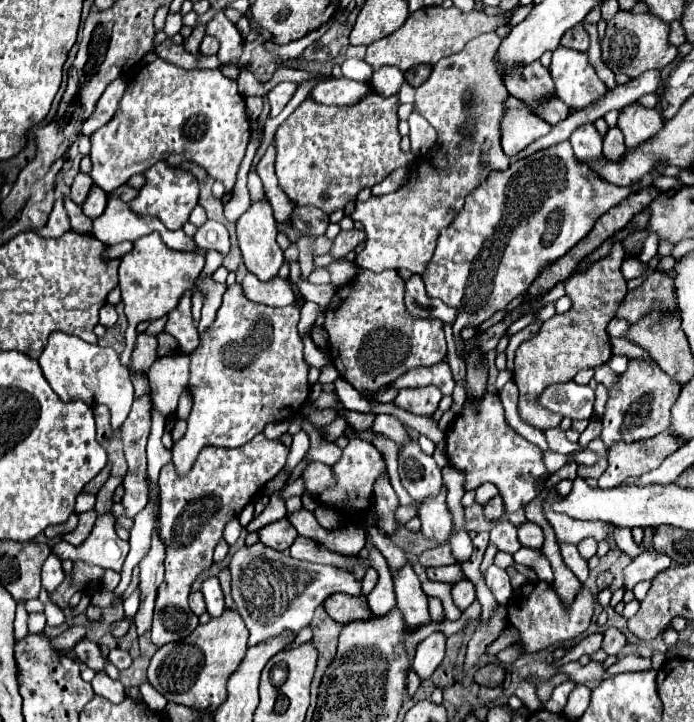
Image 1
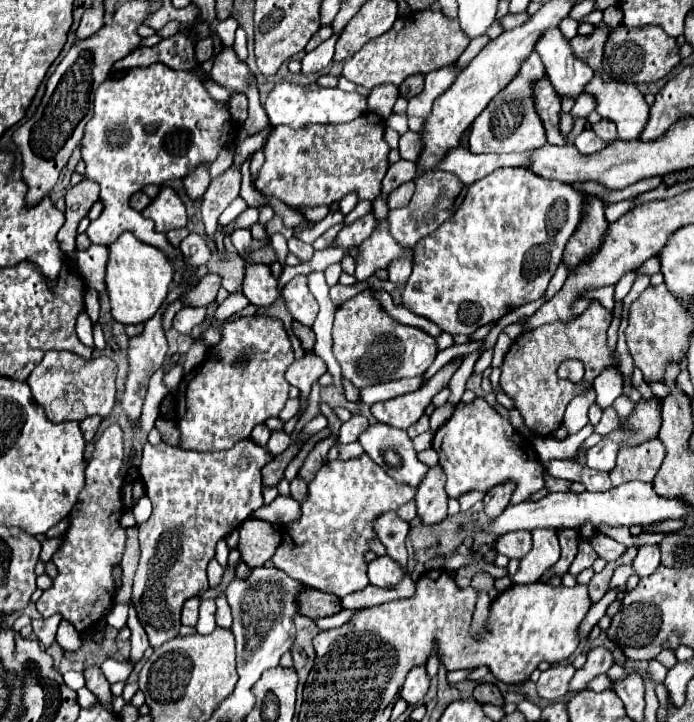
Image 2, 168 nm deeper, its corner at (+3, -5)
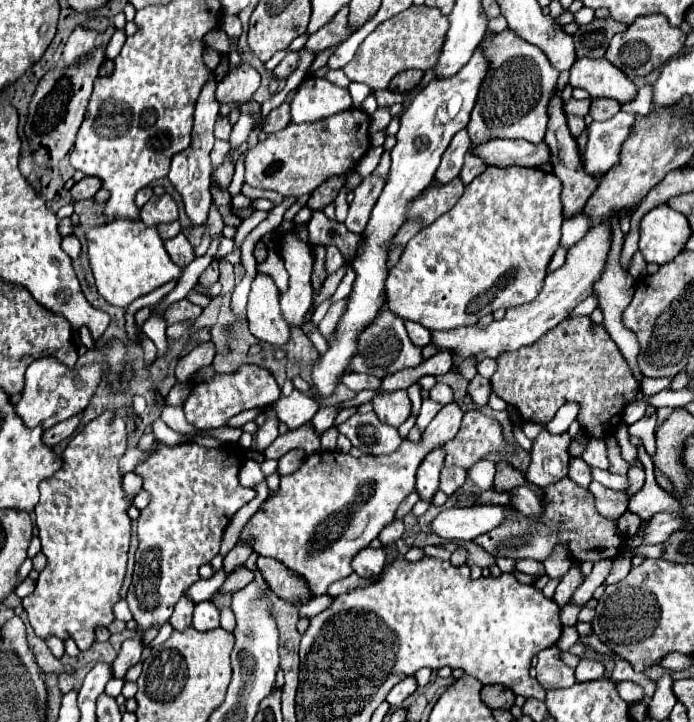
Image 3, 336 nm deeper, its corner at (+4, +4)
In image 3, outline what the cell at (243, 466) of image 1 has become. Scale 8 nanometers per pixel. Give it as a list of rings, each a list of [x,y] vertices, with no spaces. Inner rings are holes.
[[[145,434],[139,440],[139,450],[143,450],[147,458],[137,464],[135,474],[143,478],[143,488],[151,494],[151,502],[139,514],[139,548],[135,554],[135,572],[127,592],[127,604],[133,614],[133,620],[139,624],[141,630],[149,630],[151,626],[161,626],[169,622],[175,602],[179,602],[179,598],[195,582],[201,580],[199,566],[211,562],[213,556],[219,552],[219,542],[231,516],[257,496],[253,488],[245,488],[239,482],[239,470],[243,460],[235,452],[237,448],[239,444],[225,444],[223,448],[205,448],[195,442],[167,446],[157,442],[153,434]]]

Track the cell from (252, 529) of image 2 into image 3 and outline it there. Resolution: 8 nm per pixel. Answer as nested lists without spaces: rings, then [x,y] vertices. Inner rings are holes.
[[[239,542],[239,544],[225,556],[225,560],[223,560],[223,568],[225,568],[227,572],[233,572],[235,568],[243,566],[245,560],[247,560],[251,554],[253,554],[253,550],[251,550],[249,542]]]

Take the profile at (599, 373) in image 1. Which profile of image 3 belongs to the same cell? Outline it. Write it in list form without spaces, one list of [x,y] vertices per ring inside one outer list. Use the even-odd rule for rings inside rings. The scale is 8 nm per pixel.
[[[641,400],[641,402],[629,402],[623,410],[623,422],[625,424],[633,424],[637,422],[639,418],[645,416],[645,408],[647,408],[647,402]]]

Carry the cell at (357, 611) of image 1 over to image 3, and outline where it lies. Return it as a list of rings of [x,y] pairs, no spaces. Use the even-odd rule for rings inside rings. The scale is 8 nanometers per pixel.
[[[261,556],[257,560],[257,566],[259,566],[265,582],[269,584],[269,588],[279,598],[293,602],[293,604],[303,604],[303,602],[311,600],[307,582],[303,582],[303,578],[299,578],[299,574],[295,574],[293,570],[287,570],[287,566],[283,566],[281,562]]]

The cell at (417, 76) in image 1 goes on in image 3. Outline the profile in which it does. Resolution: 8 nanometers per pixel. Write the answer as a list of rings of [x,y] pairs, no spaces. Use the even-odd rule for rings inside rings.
[[[405,70],[405,72],[399,72],[399,74],[391,80],[389,90],[401,92],[401,94],[403,94],[403,92],[409,92],[409,90],[413,90],[413,88],[419,86],[423,74],[425,74],[423,70]]]

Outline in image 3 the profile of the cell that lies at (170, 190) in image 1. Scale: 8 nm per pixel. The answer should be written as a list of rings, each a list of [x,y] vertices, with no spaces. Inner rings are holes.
[[[169,194],[151,196],[151,200],[141,208],[141,220],[147,226],[157,226],[161,222],[175,222],[179,218],[177,204]]]

